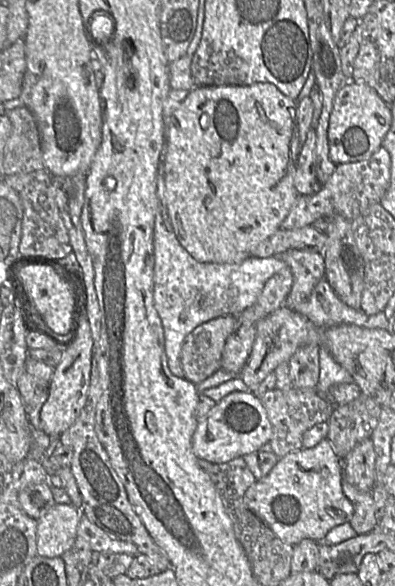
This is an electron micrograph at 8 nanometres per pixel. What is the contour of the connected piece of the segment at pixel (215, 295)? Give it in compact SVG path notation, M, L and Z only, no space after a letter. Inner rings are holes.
M156 190L156 217L154 224L154 280L153 280L153 302L154 307L161 319L165 353L167 363L173 375L179 378L185 378L181 363L181 348L186 336L197 326L213 320L220 316L231 315L238 316L245 308L252 305L261 293L266 281L282 268L287 266L282 256L271 256L258 258L249 256L240 263L203 263L195 260L179 243L168 215L165 193L161 197Z

